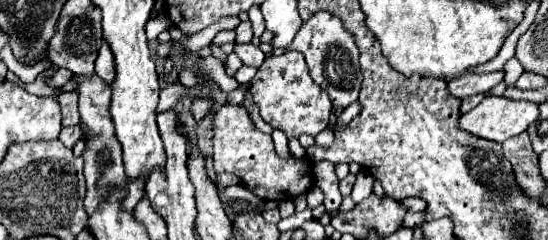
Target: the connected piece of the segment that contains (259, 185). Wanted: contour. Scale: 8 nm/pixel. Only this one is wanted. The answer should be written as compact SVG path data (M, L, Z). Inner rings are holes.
M221 105L219 111L213 113L213 165L215 171L225 171L231 173L235 177L241 179L243 187L249 189L251 193L255 193L259 199L263 201L285 201L285 199L295 199L299 195L305 195L313 183L313 163L305 157L295 157L293 153L289 153L289 157L279 157L275 151L275 143L271 139L269 133L263 133L255 127L255 123L249 119L247 109L241 105Z

